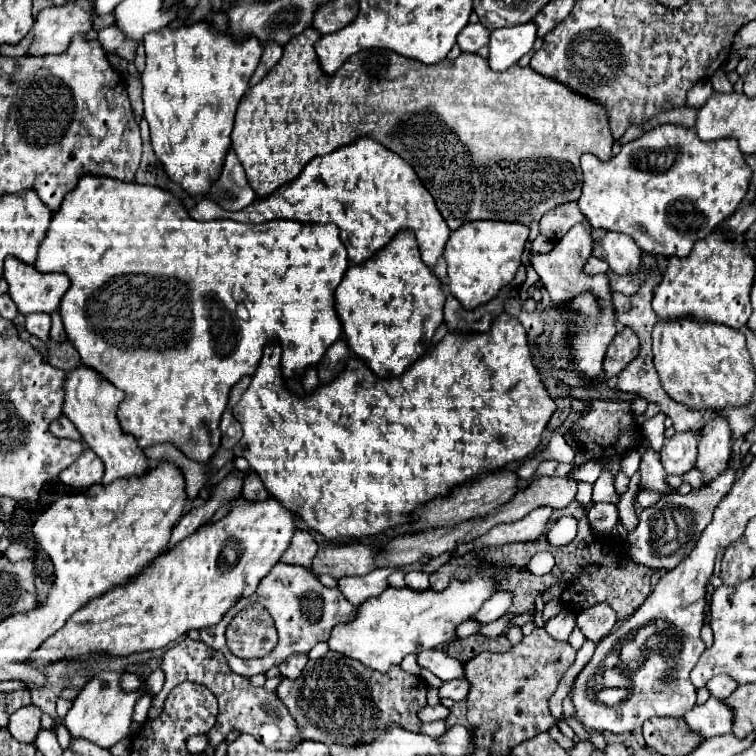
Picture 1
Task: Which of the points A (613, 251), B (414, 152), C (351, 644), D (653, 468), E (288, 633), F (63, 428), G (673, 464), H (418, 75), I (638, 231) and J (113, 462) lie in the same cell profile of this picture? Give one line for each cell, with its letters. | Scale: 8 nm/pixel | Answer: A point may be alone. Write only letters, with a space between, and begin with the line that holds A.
A
B H
C
D
E
F
G
I
J

